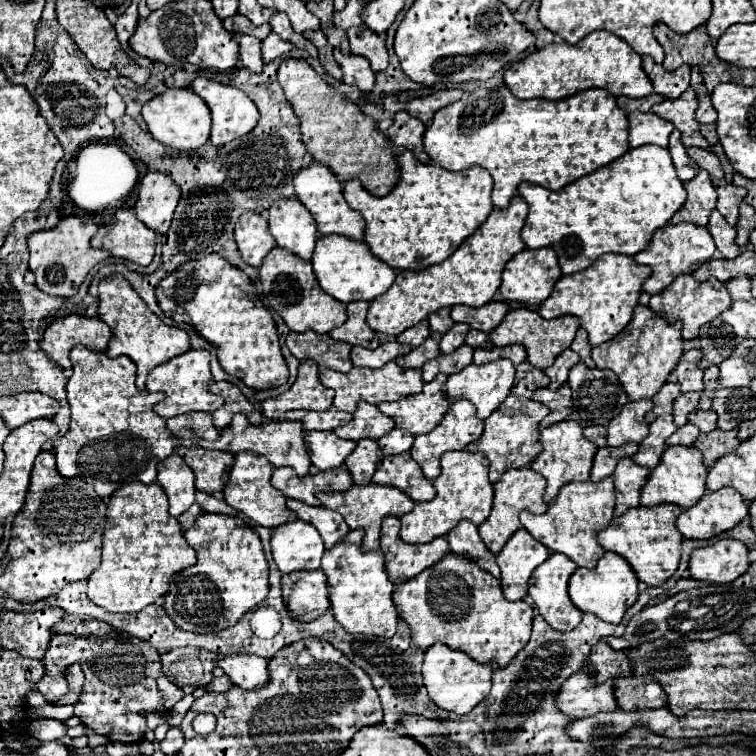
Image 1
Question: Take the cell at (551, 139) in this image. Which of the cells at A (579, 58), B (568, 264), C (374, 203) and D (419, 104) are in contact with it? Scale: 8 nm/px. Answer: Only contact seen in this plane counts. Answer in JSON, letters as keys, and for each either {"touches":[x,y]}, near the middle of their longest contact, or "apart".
{"A":{"touches":[560,98]},"B":{"touches":[570,182]},"C":{"touches":[471,167]},"D":{"touches":[442,108]}}

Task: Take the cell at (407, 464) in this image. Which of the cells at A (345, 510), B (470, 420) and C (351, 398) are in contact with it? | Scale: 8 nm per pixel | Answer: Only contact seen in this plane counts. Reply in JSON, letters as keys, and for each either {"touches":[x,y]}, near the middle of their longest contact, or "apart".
{"A":{"touches":[396,487]},"B":{"touches":[420,467]},"C":"apart"}

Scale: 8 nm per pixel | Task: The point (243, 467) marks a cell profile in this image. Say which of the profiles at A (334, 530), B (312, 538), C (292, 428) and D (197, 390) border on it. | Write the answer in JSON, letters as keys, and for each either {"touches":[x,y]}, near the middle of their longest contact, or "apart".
{"A":{"touches":[291,509]},"B":{"touches":[285,522]},"C":{"touches":[257,454]},"D":"apart"}

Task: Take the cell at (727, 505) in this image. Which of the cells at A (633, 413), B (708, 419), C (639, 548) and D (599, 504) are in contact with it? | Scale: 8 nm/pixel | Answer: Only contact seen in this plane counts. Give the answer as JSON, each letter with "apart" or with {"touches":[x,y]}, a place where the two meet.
{"A":"apart","B":"apart","C":{"touches":[677,527]},"D":"apart"}

